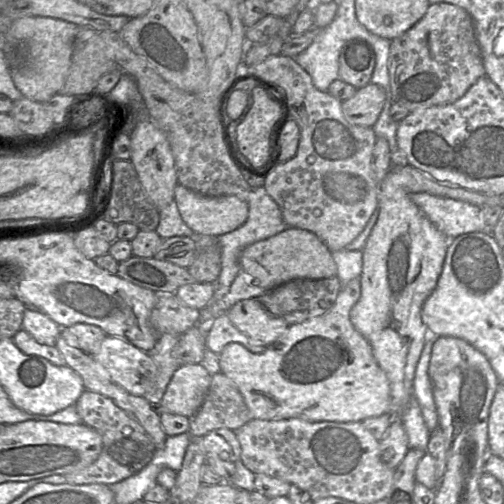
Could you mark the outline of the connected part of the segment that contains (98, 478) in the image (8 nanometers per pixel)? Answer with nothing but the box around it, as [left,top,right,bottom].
[65,389,157,485]

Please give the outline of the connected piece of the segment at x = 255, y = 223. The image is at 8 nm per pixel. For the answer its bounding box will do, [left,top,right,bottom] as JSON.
[214,186,289,301]

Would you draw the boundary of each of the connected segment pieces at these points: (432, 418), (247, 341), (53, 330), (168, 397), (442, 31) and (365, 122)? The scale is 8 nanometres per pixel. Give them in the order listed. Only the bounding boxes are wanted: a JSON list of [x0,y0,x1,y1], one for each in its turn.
[[414,334,439,432],[205,312,268,355],[22,307,61,346],[157,364,211,418],[389,3,485,112],[342,83,386,127]]

